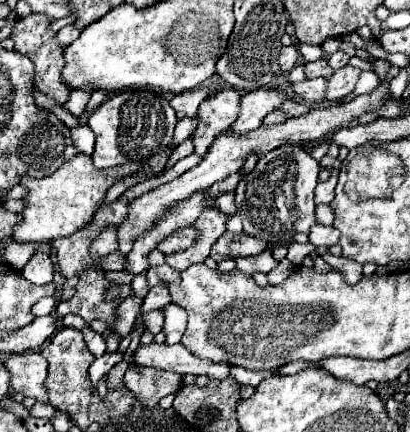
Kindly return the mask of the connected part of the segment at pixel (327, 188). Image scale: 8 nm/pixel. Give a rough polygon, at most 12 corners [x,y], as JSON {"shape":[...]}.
{"shape":[[337,169],[331,179],[315,189],[315,203],[331,203],[337,185]]}

